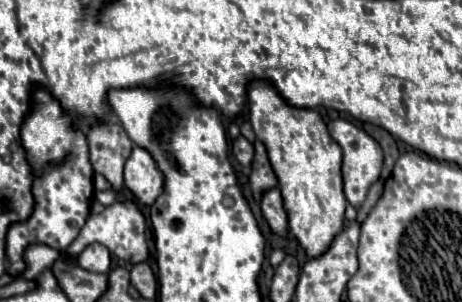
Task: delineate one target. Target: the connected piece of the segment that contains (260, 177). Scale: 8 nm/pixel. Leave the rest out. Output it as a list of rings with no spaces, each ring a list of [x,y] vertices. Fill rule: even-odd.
[[[255,141],[255,157],[253,157],[253,165],[251,165],[251,173],[249,173],[249,187],[255,195],[255,199],[261,199],[261,193],[275,187],[277,185],[277,177],[271,169],[271,163],[267,159],[267,151],[265,145],[261,141]]]

